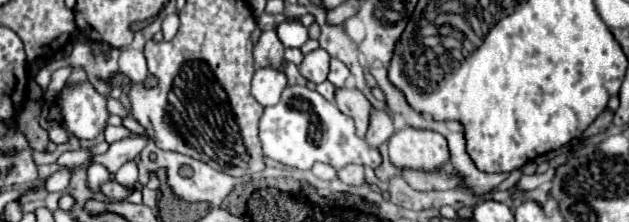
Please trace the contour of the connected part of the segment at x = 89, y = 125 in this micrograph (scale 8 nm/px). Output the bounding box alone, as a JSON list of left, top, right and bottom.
[60,82,108,140]

